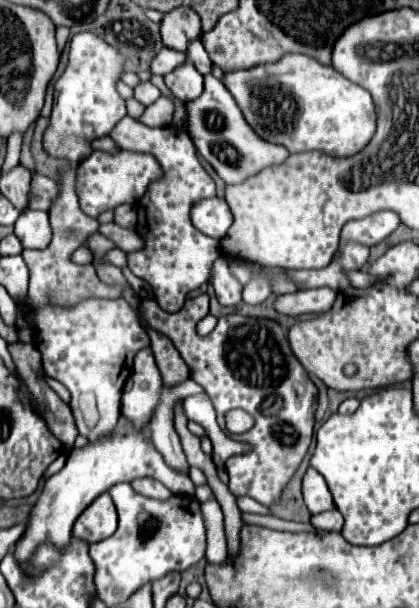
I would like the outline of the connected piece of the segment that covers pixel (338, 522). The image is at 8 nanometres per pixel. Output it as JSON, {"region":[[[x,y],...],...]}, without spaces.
{"region":[[[334,508],[334,510],[328,510],[328,512],[320,512],[318,516],[312,516],[312,524],[320,530],[340,532],[342,526],[344,526],[344,516],[340,514],[338,508]]]}

